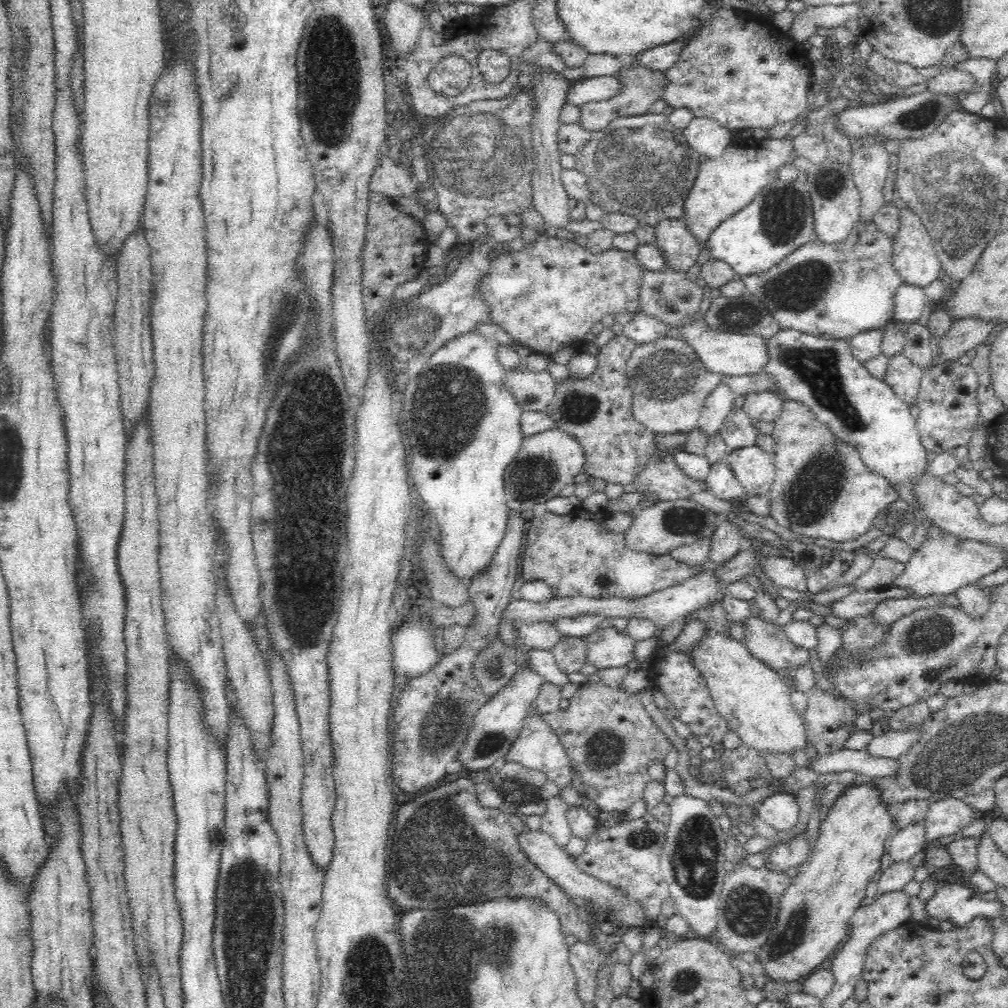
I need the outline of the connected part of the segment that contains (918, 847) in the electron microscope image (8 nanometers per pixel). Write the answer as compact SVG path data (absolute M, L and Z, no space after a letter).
M925 821L900 826L890 838L887 852L894 862L906 862L916 853L921 852L926 841Z

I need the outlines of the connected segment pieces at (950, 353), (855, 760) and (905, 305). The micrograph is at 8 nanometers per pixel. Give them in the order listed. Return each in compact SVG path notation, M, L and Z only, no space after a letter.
M977 316L951 318L950 330L939 340L939 360L957 361L970 348L976 348L992 336L996 322Z
M842 747L831 753L818 754L811 770L820 774L852 772L855 777L865 779L895 777L899 770L899 759L876 758L866 749L853 750Z
M902 283L896 289L893 301L895 304L894 320L916 323L926 308L927 298L923 288Z

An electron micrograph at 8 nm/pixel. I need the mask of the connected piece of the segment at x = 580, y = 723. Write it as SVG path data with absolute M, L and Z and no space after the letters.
M585 682L569 702L564 709L559 707L554 712L540 714L542 720L558 735L573 770L585 785L587 796L596 803L600 812L626 812L636 800L642 799L644 789L651 781L647 771L649 764L663 762L673 748L672 742L635 695L609 688L602 682Z

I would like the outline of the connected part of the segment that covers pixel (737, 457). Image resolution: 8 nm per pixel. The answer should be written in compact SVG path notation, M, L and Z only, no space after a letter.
M758 445L740 447L729 454L728 464L740 484L745 488L746 495L768 495L775 478L773 457L764 452Z

